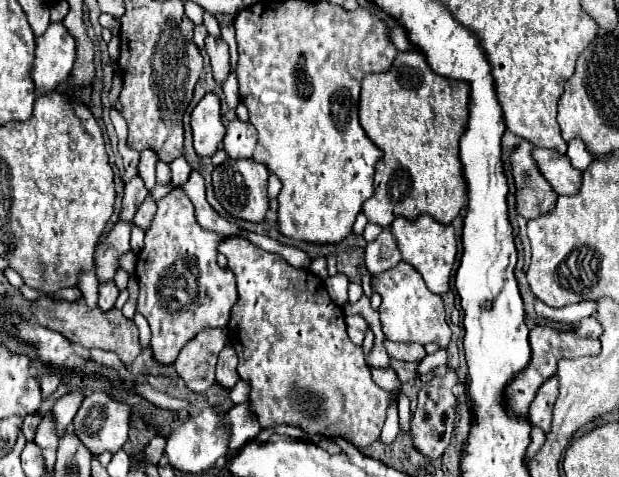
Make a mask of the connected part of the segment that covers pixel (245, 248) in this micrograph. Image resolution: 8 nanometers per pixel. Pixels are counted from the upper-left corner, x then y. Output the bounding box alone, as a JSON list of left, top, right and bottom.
[219,236,399,448]

